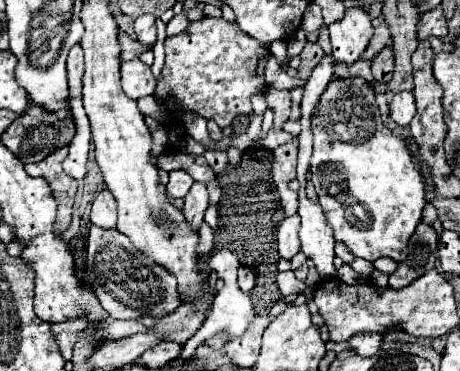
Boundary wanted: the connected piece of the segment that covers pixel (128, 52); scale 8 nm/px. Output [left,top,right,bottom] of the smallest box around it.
[119,31,149,61]

